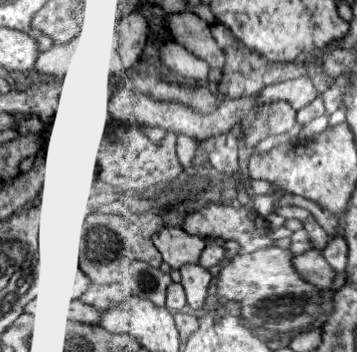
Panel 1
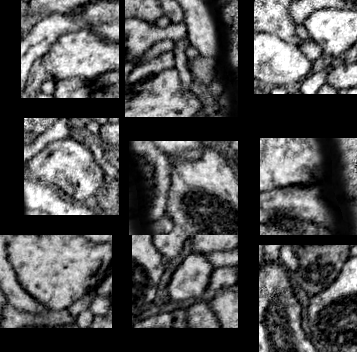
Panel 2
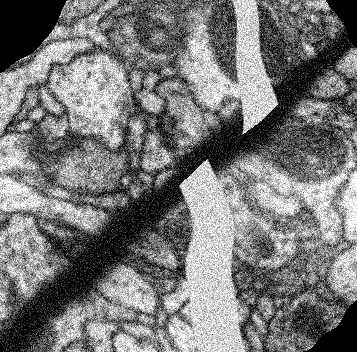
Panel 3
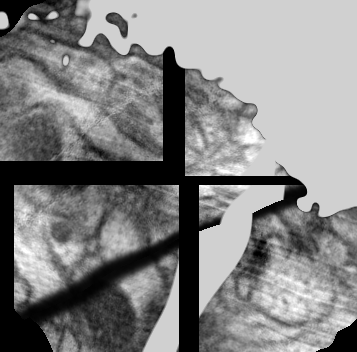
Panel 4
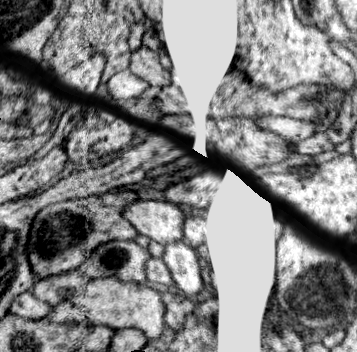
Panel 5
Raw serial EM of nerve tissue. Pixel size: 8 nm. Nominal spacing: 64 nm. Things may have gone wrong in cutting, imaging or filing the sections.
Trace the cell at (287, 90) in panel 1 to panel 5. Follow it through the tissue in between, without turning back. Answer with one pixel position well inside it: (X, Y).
(293, 129)

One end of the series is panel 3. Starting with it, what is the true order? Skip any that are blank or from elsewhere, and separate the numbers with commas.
3, 2, 4, 5, 1

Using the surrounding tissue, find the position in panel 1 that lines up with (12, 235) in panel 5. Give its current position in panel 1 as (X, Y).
(22, 250)

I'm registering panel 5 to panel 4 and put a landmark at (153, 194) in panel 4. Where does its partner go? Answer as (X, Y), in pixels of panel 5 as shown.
(143, 178)

